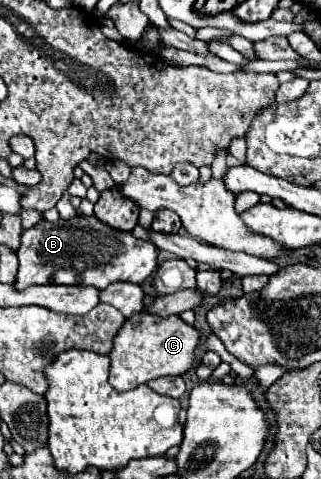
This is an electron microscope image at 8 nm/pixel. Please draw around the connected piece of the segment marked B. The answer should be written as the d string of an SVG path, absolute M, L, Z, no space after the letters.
M76 217L72 221L40 221L22 233L22 245L18 249L20 269L16 277L16 289L30 285L92 285L104 289L116 281L128 281L142 285L158 265L158 249L154 243L136 239L132 233L124 233L104 225L100 219Z

